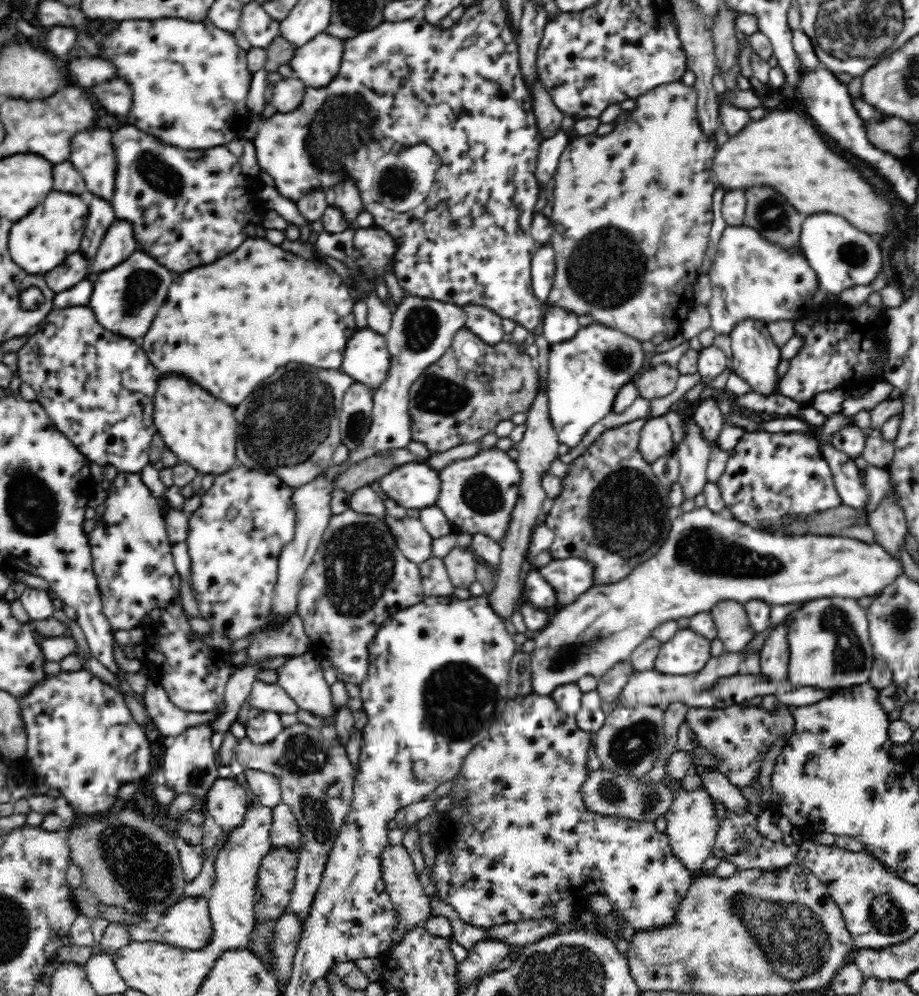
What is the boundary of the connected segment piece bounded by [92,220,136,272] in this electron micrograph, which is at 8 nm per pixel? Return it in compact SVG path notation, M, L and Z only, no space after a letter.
M114 222L98 250L98 256L92 264L92 272L102 272L114 268L116 264L124 262L136 251L135 238L132 238L132 228L126 222Z

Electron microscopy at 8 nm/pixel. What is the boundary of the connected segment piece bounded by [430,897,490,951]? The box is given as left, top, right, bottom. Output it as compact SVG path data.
M431 897L430 903L432 903L432 917L436 915L444 916L450 922L452 926L451 937L462 948L469 951L476 946L477 942L488 938L490 927L475 926L470 922L465 922L456 913L456 910L445 902L439 904L438 901Z

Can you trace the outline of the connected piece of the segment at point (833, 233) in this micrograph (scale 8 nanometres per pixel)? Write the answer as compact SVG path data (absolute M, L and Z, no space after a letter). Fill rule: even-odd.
M820 214L808 216L801 227L800 247L818 275L821 290L839 296L840 293L854 286L868 286L886 266L886 256L880 244L871 236L854 228L842 216Z

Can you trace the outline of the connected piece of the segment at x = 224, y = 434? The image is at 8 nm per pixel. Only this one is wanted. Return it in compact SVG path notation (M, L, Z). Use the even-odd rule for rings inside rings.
M162 373L153 398L153 425L178 460L193 466L200 475L228 472L238 464L238 423L234 409L200 388L192 378Z

